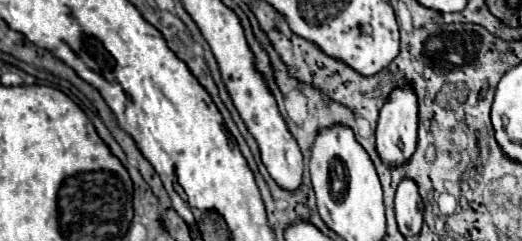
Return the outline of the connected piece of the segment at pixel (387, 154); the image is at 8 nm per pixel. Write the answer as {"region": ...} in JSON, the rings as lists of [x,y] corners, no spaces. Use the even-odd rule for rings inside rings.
{"region":[[[411,84],[395,86],[391,94],[387,96],[377,122],[377,152],[383,158],[383,162],[391,166],[399,166],[399,162],[407,162],[417,146],[417,96]]]}

